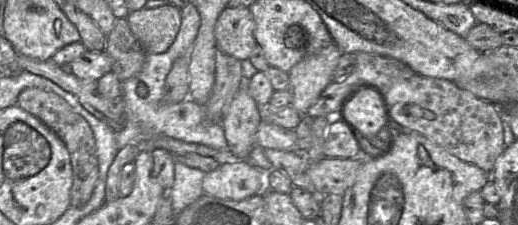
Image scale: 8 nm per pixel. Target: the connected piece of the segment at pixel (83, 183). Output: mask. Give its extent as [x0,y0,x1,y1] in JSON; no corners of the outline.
[17,88,99,206]

